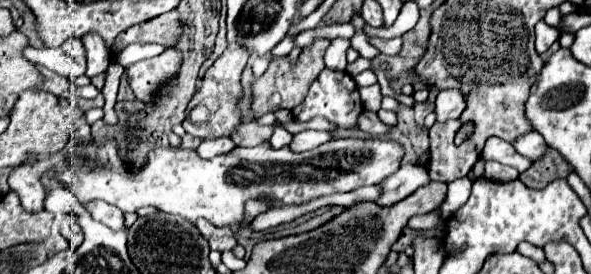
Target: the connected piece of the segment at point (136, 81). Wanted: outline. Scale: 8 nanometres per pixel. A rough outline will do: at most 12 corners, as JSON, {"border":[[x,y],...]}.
{"border":[[181,51],[125,67],[135,99],[153,105],[177,79]]}

